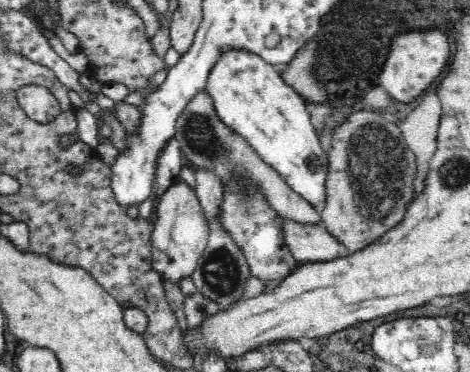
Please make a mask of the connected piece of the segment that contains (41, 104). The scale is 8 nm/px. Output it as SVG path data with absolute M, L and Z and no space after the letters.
M27 85L17 92L17 103L25 115L34 121L48 123L60 115L61 107L58 100L48 90L40 85Z

